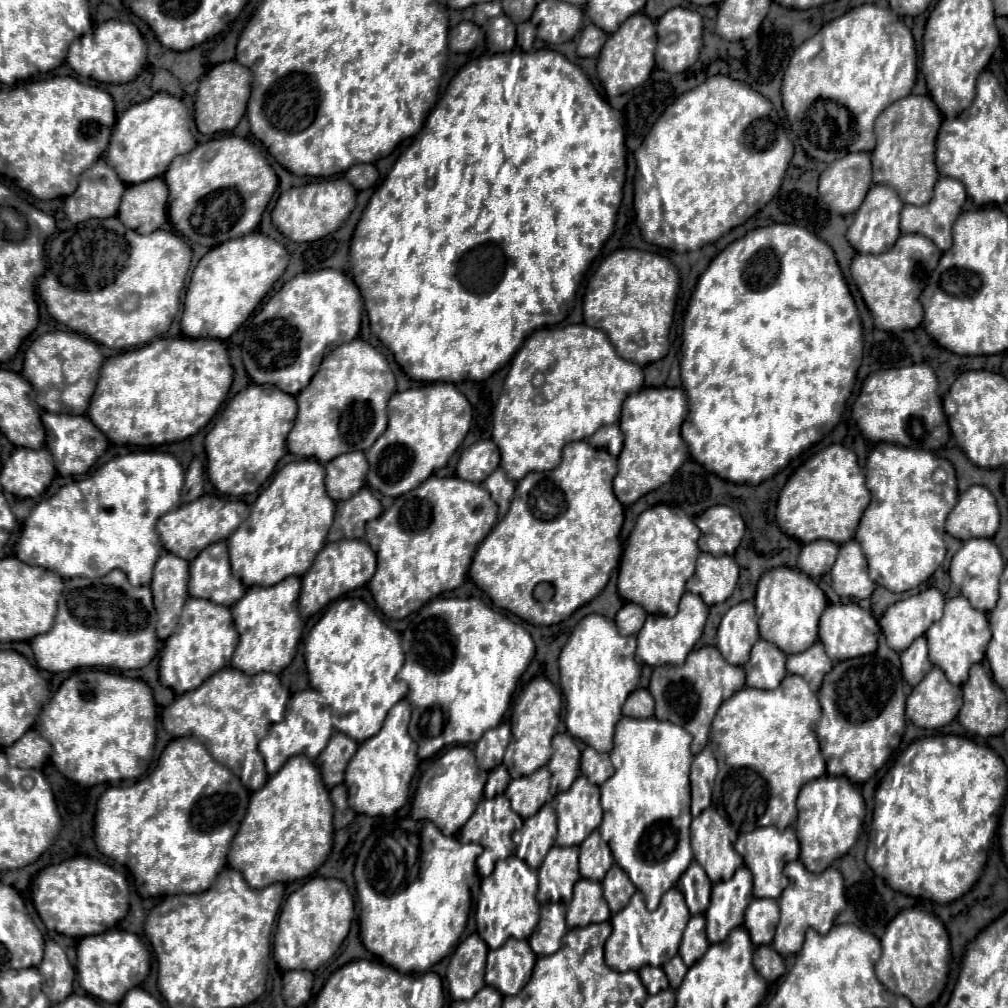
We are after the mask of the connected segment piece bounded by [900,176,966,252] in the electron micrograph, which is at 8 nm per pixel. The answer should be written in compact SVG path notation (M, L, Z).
M940 178L934 186L934 196L928 204L924 206L912 206L912 204L906 204L902 214L900 214L900 230L904 234L922 234L930 240L934 240L934 244L946 252L950 246L952 246L952 224L956 220L956 216L962 212L962 206L964 206L964 200L966 200L966 190L964 190L964 184L960 180L954 180L954 178Z

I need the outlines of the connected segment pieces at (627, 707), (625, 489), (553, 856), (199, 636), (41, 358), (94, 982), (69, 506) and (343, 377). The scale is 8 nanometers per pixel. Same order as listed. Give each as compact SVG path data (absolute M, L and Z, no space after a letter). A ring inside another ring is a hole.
M638 688L628 696L626 704L622 706L622 714L630 718L650 718L654 716L654 698L648 690Z
M642 388L624 400L620 416L624 448L617 458L618 474L614 478L614 494L624 506L634 504L638 498L666 484L686 462L688 446L680 434L686 412L688 404L686 392L682 388Z
M552 846L538 868L538 880L536 900L540 904L570 902L572 888L580 880L578 846Z
M188 598L176 632L164 642L164 650L160 656L160 682L172 688L176 694L198 688L208 676L230 664L236 644L238 632L226 606L218 606L210 600Z
M54 330L32 342L24 354L22 376L34 388L34 402L48 412L60 414L84 414L94 394L98 372L102 366L102 352L98 344L78 332Z
M110 930L98 936L86 936L78 944L78 982L80 986L104 1000L104 1002L120 1002L126 990L142 984L150 972L150 952L144 942L126 930Z
M138 449L130 454L116 456L98 468L88 478L62 486L54 496L38 502L30 516L24 520L22 536L16 546L16 558L42 566L60 574L62 578L98 578L118 568L126 572L130 584L146 586L152 580L152 570L162 554L162 542L156 532L156 522L166 512L180 506L180 490L184 484L184 468L177 458L168 452Z
M362 338L338 346L322 360L310 384L296 396L298 416L288 434L288 450L296 456L314 458L320 464L346 452L368 450L388 426L386 406L394 392L394 374L376 348Z

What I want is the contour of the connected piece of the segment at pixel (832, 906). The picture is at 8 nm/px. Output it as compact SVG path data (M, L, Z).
M794 860L786 866L786 876L788 876L790 884L782 892L782 896L778 898L780 922L778 922L778 928L776 928L776 936L772 940L772 948L782 956L786 956L788 952L796 954L800 950L802 934L806 932L806 928L814 928L816 932L822 932L822 934L830 932L836 916L846 906L844 878L838 870L826 868L826 872L820 872L818 876L814 876L812 872L806 872L806 868L800 860Z

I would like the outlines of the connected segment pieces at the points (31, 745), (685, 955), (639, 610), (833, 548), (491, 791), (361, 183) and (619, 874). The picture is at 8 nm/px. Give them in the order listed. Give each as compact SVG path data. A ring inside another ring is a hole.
M28 730L16 744L6 748L6 756L12 766L42 768L50 756L50 744L36 730Z
M696 914L696 916L690 918L690 922L688 922L686 930L684 930L678 954L682 956L682 960L684 960L686 966L692 966L696 960L700 960L706 954L708 946L710 946L710 942L706 940L704 926L706 926L704 916Z
M624 604L622 610L616 614L616 624L618 624L618 632L622 632L624 636L628 634L638 634L642 624L646 620L646 612L642 606L638 604Z
M816 540L816 542L804 544L798 556L798 570L806 572L812 578L818 578L830 572L836 556L838 556L838 544L830 540Z
M500 764L494 770L490 770L488 782L486 782L486 788L484 788L484 798L494 798L494 796L502 794L506 790L508 782L510 782L510 774L508 774L504 764Z
M356 164L344 176L346 180L350 180L350 184L354 184L356 190L366 190L376 184L378 170L374 164Z
M616 864L606 872L606 876L602 880L602 888L603 896L610 906L612 914L622 910L628 904L630 896L636 892L636 888L634 888L634 884L630 884L630 878L626 876L626 872L622 872L622 868Z

